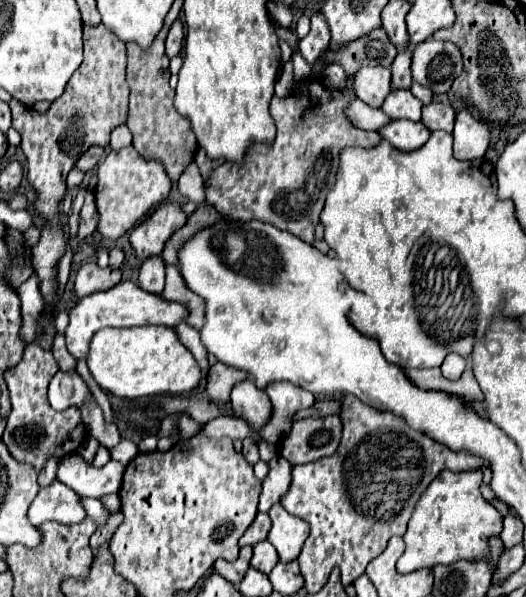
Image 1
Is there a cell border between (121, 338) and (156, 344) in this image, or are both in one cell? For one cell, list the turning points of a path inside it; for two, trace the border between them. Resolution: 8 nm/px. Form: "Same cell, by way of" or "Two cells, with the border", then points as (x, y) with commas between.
Same cell, by way of (138, 342)

